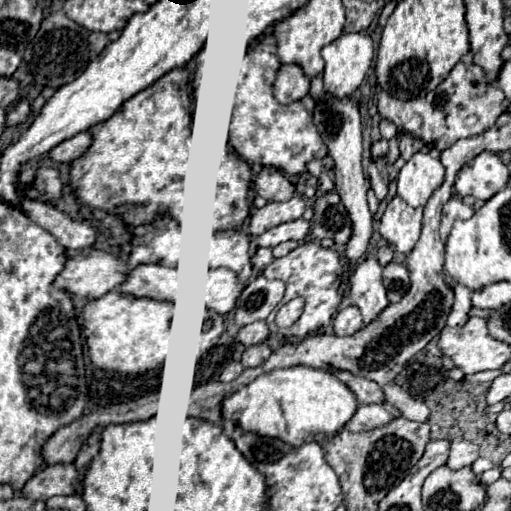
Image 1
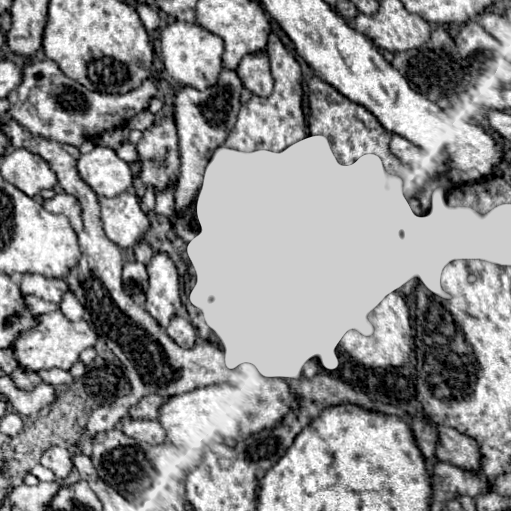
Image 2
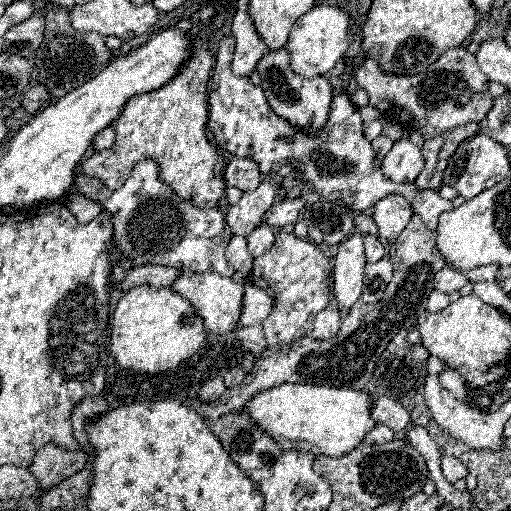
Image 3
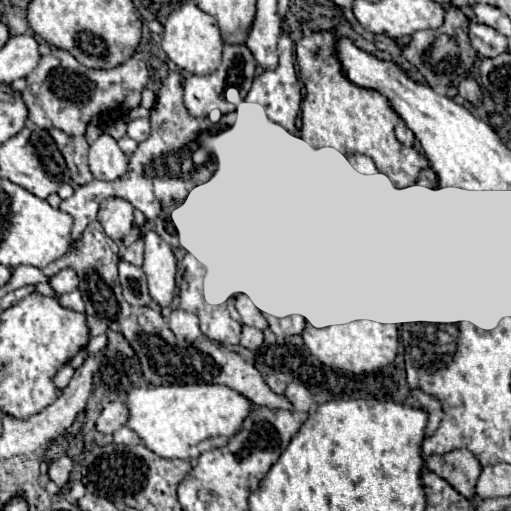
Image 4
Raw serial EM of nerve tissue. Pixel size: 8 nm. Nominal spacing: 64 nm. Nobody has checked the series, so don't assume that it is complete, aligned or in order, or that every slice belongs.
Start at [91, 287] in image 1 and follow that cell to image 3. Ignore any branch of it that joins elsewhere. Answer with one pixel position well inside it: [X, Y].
[152, 274]

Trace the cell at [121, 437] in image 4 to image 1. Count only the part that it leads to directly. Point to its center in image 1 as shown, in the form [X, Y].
[367, 418]

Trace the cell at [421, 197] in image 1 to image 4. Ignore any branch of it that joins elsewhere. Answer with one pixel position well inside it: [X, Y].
[106, 160]

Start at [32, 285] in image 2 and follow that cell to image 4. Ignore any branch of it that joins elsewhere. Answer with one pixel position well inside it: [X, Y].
[66, 281]

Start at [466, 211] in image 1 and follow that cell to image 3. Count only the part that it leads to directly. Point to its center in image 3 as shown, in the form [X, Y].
[339, 164]

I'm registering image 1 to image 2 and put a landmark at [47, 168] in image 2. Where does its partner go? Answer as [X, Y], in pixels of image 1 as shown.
[463, 172]

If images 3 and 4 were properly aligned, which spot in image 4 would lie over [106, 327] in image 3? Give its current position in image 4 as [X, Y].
[404, 327]

